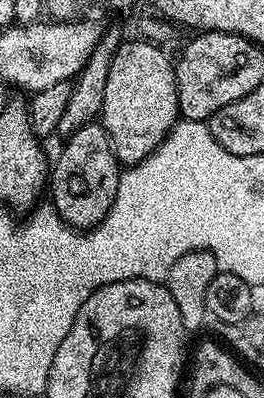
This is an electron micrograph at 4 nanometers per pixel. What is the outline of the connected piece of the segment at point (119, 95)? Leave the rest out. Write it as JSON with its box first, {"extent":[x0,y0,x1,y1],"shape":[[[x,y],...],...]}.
{"extent":[102,40,180,167],"shape":[[[125,40],[112,56],[110,76],[106,78],[102,124],[116,152],[116,160],[124,167],[151,157],[178,120],[180,104],[174,61],[160,49],[163,48],[159,44],[150,41]]]}

